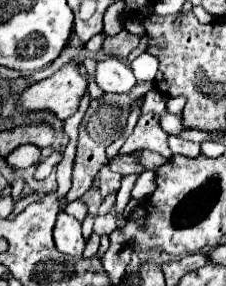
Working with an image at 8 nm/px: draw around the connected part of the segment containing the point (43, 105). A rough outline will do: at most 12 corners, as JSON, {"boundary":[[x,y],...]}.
{"boundary":[[78,63],[32,85],[16,113],[68,119],[86,93]]}

